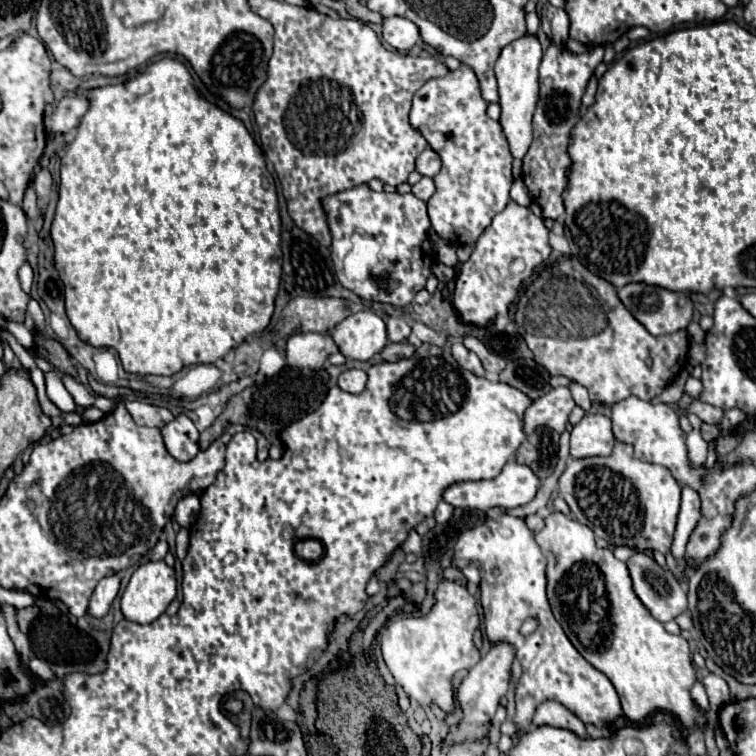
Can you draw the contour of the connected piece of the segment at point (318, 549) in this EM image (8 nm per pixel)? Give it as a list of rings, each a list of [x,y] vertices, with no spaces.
[[[304,539],[304,541],[296,543],[296,555],[302,557],[304,561],[314,563],[322,557],[322,553],[324,553],[324,549],[322,549],[320,541],[316,541],[316,539]]]

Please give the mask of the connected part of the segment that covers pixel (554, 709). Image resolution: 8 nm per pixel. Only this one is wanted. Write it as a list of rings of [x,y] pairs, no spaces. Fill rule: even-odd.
[[[544,701],[542,705],[538,705],[532,723],[534,723],[534,725],[566,727],[566,729],[574,731],[576,735],[586,737],[584,723],[582,723],[570,709],[566,709],[566,707],[564,707],[562,703],[558,703],[558,701]]]

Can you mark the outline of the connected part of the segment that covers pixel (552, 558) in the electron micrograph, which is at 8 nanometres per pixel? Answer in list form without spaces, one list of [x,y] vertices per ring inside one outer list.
[[[552,511],[544,519],[544,529],[536,533],[536,543],[548,557],[546,565],[546,577],[548,577],[548,601],[552,607],[552,613],[556,621],[562,625],[564,633],[572,641],[572,645],[582,653],[582,657],[600,669],[616,687],[620,695],[620,703],[624,709],[624,715],[630,721],[642,721],[652,711],[664,709],[676,715],[676,719],[686,727],[692,729],[694,723],[704,725],[706,721],[716,727],[718,721],[712,715],[706,715],[694,707],[690,697],[690,687],[696,681],[694,669],[692,669],[692,655],[688,649],[688,643],[680,635],[670,635],[664,631],[662,623],[656,621],[646,607],[642,607],[640,599],[634,595],[630,575],[626,569],[626,563],[618,561],[610,549],[598,549],[594,545],[594,533],[578,523],[572,515],[564,515],[560,511]]]

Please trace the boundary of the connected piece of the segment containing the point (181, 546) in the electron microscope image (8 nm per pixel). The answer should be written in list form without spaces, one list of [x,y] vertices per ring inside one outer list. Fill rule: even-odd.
[[[181,528],[175,539],[175,553],[179,560],[183,560],[189,547],[189,531]]]

